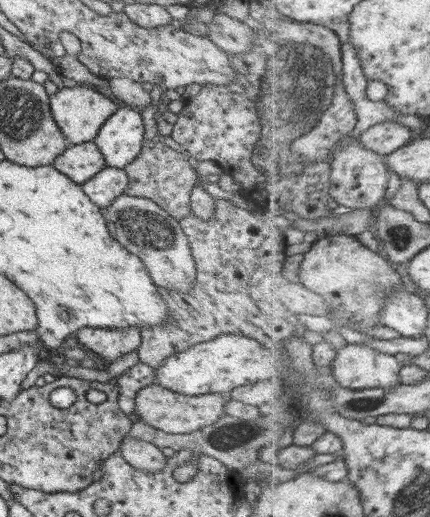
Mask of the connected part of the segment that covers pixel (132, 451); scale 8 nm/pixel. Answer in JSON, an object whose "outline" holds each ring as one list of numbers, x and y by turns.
{"outline":[[126,434,120,441,118,453,138,471,146,471,148,474,156,474,164,467,164,457,157,446,142,439,136,439]]}

